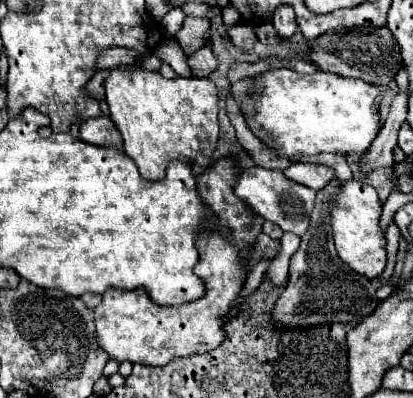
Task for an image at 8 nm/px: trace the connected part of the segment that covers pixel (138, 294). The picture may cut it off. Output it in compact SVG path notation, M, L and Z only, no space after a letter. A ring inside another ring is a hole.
M233 157L211 163L197 177L197 193L221 227L211 225L211 229L203 229L195 243L199 249L199 263L195 265L194 272L205 283L205 297L183 305L157 305L147 297L143 287L133 291L111 289L103 295L101 305L95 307L95 325L99 347L103 347L111 359L163 367L177 357L207 353L225 339L225 317L247 279L243 259L253 249L257 235L261 233L261 225L265 223L261 215L235 195L233 189L237 177L239 171ZM225 231L231 233L231 239L227 239Z

